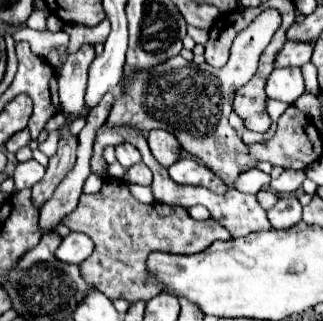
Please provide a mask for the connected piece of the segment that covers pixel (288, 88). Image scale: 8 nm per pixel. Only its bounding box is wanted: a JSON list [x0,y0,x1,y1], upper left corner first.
[266,68,304,104]

